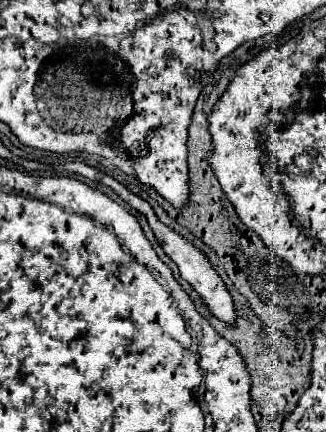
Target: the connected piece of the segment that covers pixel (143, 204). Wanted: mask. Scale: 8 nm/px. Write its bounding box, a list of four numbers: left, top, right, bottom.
[139,197,237,327]

